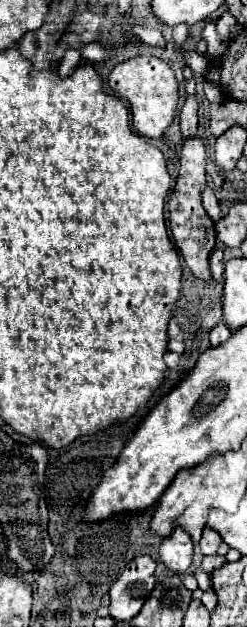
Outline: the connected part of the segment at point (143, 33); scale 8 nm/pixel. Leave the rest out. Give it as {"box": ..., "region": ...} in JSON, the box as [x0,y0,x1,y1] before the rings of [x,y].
{"box":[134,26,166,46],"region":[[[148,26],[148,28],[134,28],[134,34],[138,34],[138,38],[150,46],[166,46],[166,38],[162,34],[160,28]]]}

